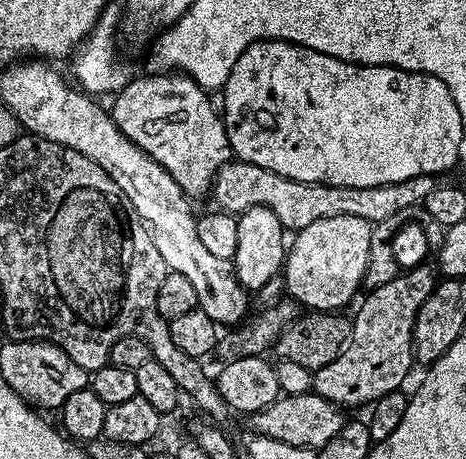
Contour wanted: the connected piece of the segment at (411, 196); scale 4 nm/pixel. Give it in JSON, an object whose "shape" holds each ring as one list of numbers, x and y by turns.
{"shape":[[240,161,224,163,213,180,211,196,218,208,230,213,240,213,252,207,266,207,275,213,282,228,296,233,320,219,336,215,363,217,368,223,384,223,393,219,400,211,409,211,413,206,424,204,427,193,439,185,431,175,407,177,407,181,399,181,391,185,379,185,367,189,351,189,350,187,332,187,322,183,304,183,291,181,287,177,279,177,279,173,271,173,271,169,263,169,259,165,251,165]]}

